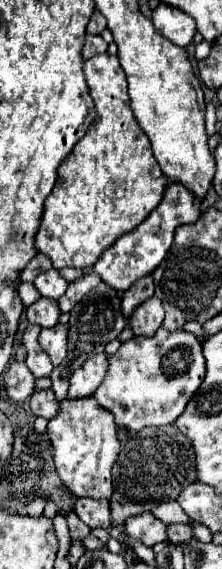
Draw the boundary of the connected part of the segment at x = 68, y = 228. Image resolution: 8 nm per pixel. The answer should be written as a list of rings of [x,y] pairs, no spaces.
[[[109,54],[93,56],[91,60],[85,60],[83,72],[89,86],[89,94],[95,102],[97,120],[91,124],[89,132],[75,144],[67,160],[63,160],[57,184],[49,194],[49,198],[45,200],[45,212],[35,236],[37,252],[43,252],[53,262],[55,270],[63,270],[67,266],[89,270],[119,236],[127,234],[131,228],[135,228],[149,216],[149,212],[161,202],[163,190],[169,184],[169,180],[159,170],[157,160],[153,158],[147,134],[139,128],[131,112],[125,72],[117,56]]]

